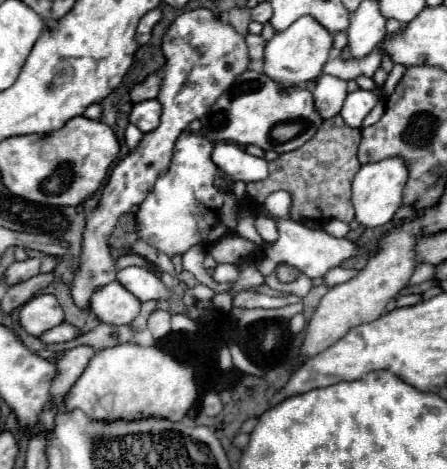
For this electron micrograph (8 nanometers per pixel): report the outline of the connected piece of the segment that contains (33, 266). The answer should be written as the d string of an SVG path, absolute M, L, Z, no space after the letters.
M29 258L25 262L13 262L7 272L5 272L5 284L7 286L15 286L19 282L25 282L31 276L39 274L39 260L37 258Z

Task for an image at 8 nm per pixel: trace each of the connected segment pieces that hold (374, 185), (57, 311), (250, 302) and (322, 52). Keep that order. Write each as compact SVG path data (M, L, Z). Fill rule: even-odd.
M387 158L381 162L365 164L353 178L351 204L355 208L355 220L365 228L377 228L387 224L401 206L401 190L407 182L407 166L401 158Z
M39 294L19 310L19 324L31 336L39 336L45 330L63 322L63 310L53 294Z
M257 290L239 292L233 298L235 308L281 308L289 304L289 296L267 296Z
M303 16L297 22L293 22L287 30L277 32L265 46L265 62L263 62L263 74L277 82L283 90L291 90L299 84L315 82L317 76L321 74L329 52L331 52L333 36L313 18Z

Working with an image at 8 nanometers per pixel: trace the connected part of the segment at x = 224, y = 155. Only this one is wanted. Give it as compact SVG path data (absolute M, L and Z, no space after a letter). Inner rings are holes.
M225 142L215 144L211 158L233 180L257 182L257 180L265 180L269 174L267 172L267 160L247 154L237 144L225 144Z

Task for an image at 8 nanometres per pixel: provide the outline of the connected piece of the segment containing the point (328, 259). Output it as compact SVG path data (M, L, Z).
M277 220L277 228L279 228L277 242L269 250L265 250L265 256L257 262L257 270L263 276L271 274L275 270L277 262L285 262L285 264L299 268L309 278L317 278L317 276L325 276L329 270L341 266L345 260L361 256L365 252L365 248L357 246L355 242L351 242L347 238L335 238L335 236L327 234L325 230L313 230L313 228L303 226L301 222Z

